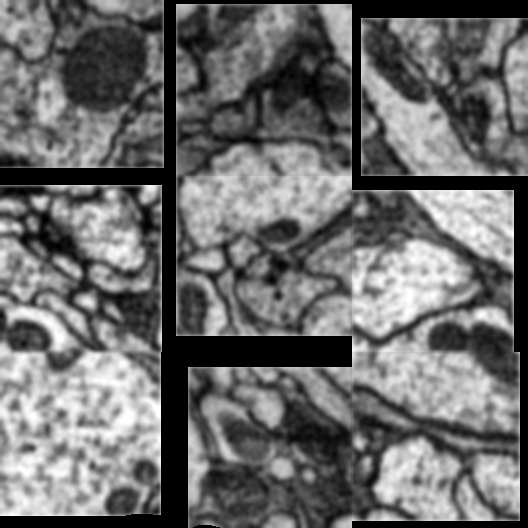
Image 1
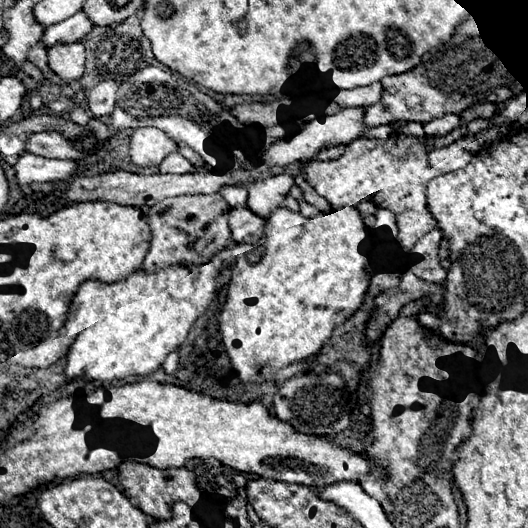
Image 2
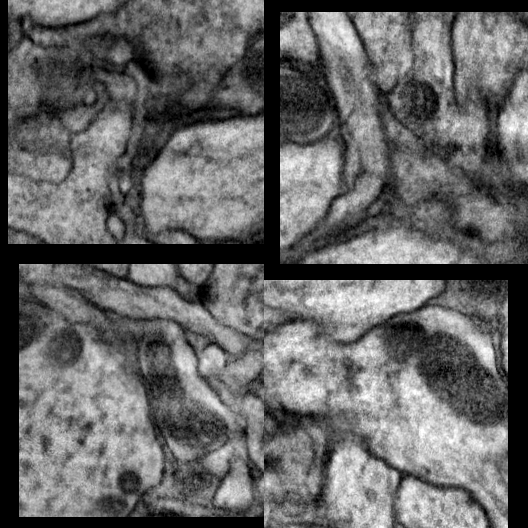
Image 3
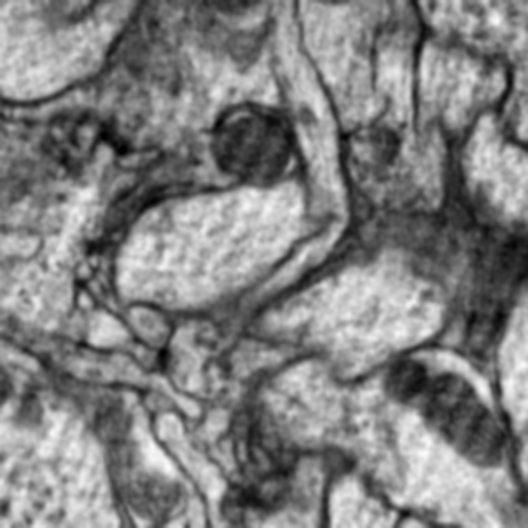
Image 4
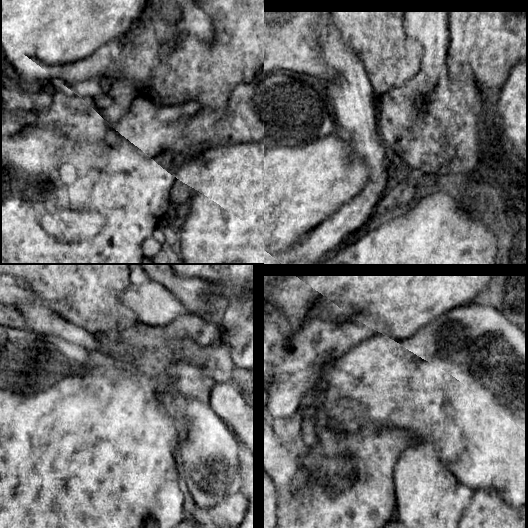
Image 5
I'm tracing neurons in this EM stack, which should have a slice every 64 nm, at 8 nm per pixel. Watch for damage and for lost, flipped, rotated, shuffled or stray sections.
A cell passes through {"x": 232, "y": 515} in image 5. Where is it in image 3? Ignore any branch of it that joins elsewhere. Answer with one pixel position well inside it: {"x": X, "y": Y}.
{"x": 219, "y": 462}

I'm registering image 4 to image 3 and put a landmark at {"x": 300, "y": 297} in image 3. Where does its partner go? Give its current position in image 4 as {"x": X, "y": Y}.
{"x": 299, "y": 336}

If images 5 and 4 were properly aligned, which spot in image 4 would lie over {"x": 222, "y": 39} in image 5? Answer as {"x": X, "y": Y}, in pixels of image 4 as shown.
{"x": 186, "y": 86}

